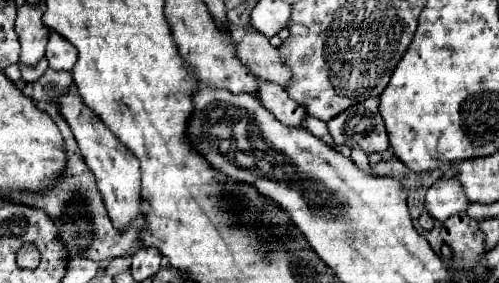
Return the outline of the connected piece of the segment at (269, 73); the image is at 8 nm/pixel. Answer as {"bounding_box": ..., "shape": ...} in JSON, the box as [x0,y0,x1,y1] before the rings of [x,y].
{"bounding_box":[236,31,292,87],"shape":[[[250,31],[236,49],[238,59],[262,81],[276,83],[280,87],[288,87],[292,73],[288,65],[280,59],[280,53],[276,47],[270,45],[268,37],[264,37],[258,31]]]}

